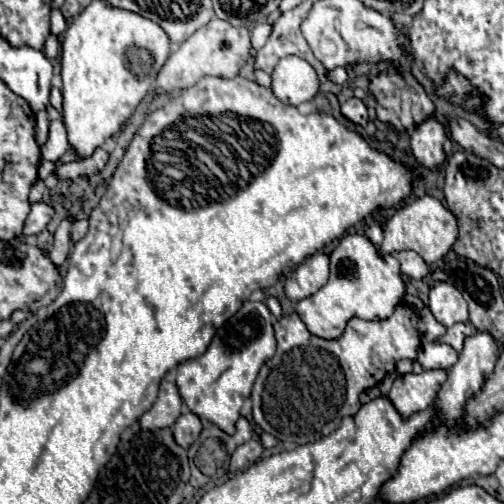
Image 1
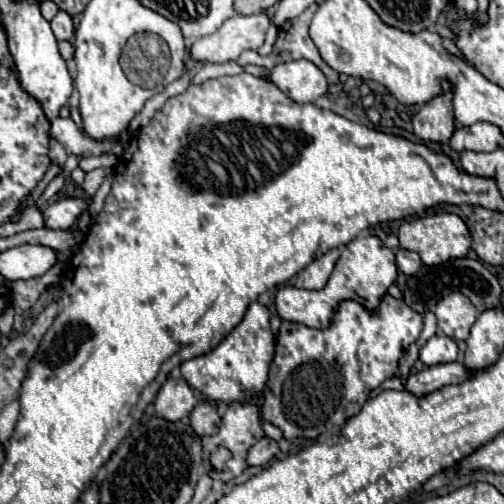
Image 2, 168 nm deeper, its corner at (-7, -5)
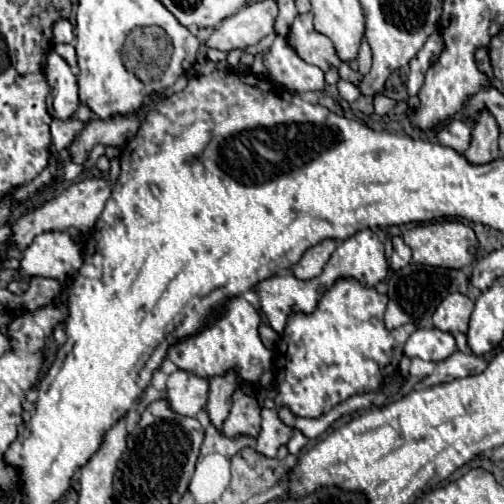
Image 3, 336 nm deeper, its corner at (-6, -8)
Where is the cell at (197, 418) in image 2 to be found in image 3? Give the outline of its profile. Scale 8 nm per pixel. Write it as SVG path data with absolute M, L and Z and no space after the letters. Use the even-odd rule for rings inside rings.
M230 370L222 376L214 376L214 380L210 380L210 398L206 404L206 410L210 414L210 420L214 426L222 426L228 412L230 412L230 400L232 400L232 392L234 388L238 388L238 372Z

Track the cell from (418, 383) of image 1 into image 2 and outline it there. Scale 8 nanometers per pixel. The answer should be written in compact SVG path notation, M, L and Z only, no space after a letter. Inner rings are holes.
M455 361L427 367L417 375L409 375L405 389L415 397L425 397L445 385L457 385L459 381L465 381L465 367Z

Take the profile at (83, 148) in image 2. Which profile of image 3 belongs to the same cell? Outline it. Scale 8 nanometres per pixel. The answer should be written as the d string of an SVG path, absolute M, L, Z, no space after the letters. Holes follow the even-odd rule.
M54 118L50 124L50 134L52 134L52 144L54 150L64 150L69 146L76 135L83 129L85 122L76 120L58 120Z

